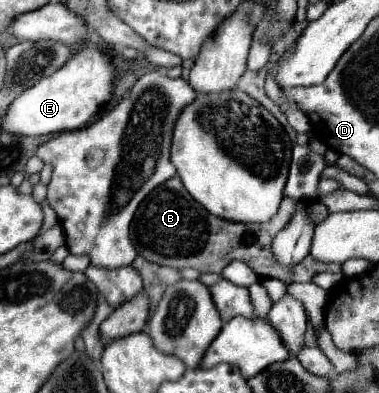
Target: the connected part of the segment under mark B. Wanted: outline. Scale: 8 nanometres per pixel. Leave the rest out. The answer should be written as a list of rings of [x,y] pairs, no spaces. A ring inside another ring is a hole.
[[[178,176],[166,180],[162,186],[154,188],[144,202],[138,206],[134,220],[130,224],[130,238],[140,256],[150,262],[172,266],[172,268],[196,268],[200,272],[216,272],[220,274],[224,266],[232,260],[246,262],[258,276],[262,278],[278,278],[282,282],[310,282],[314,274],[320,272],[342,272],[340,264],[314,262],[310,254],[294,266],[294,270],[286,270],[286,266],[278,266],[272,256],[272,240],[282,226],[294,216],[294,202],[284,198],[280,210],[274,218],[264,224],[256,222],[230,222],[210,214],[204,206],[200,206],[184,188]]]

